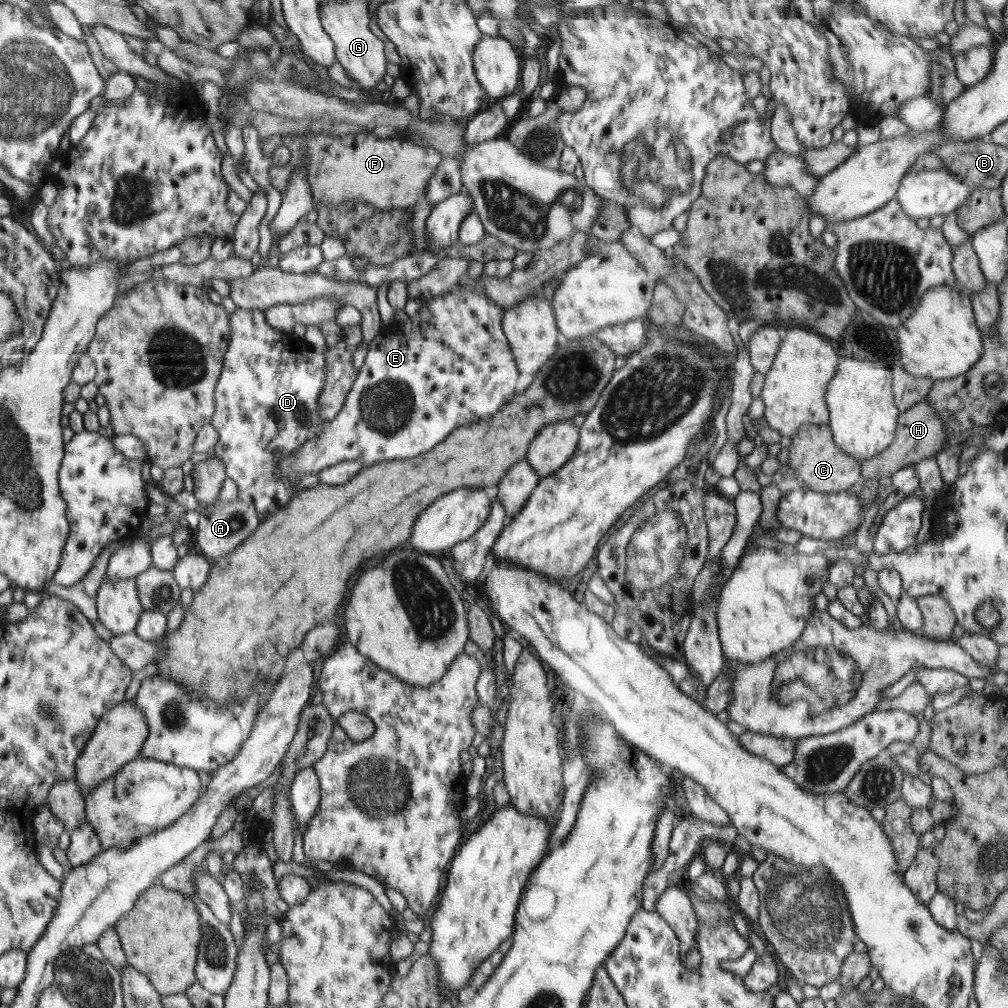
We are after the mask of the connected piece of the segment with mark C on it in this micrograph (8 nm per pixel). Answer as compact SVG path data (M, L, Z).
M803 424L791 438L789 466L804 481L806 489L827 495L830 493L852 491L858 488L862 482L860 477L861 462L836 446L828 424Z

